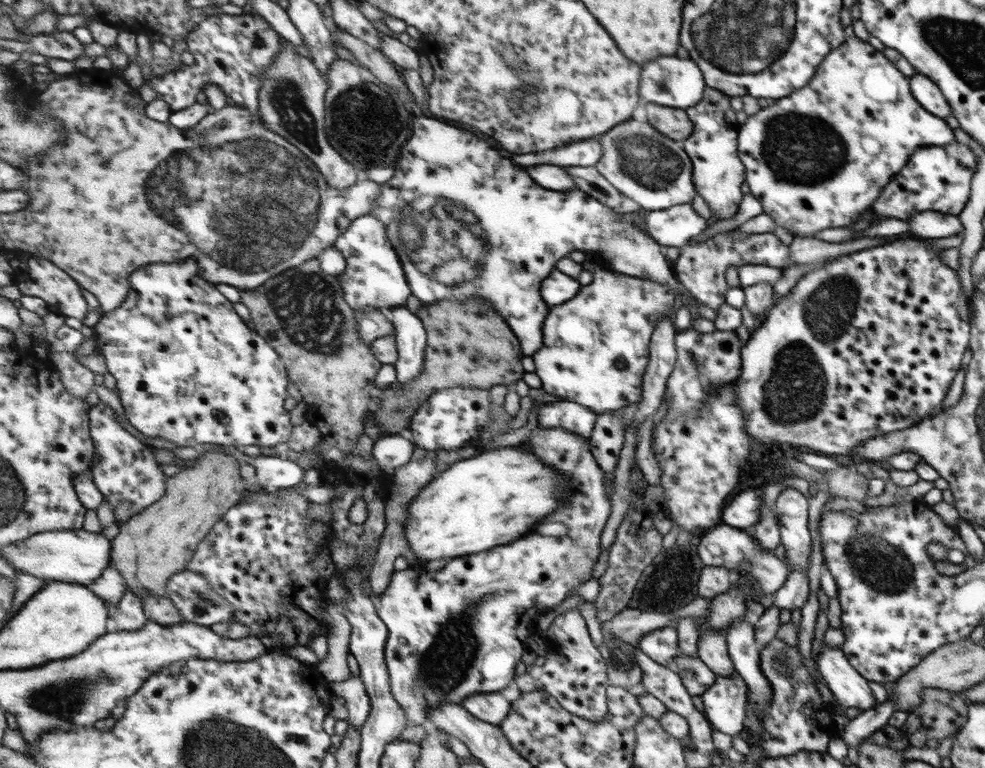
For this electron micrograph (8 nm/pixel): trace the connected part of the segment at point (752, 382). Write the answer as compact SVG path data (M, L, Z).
M909 234L888 238L883 245L851 252L835 257L827 266L820 266L804 274L789 292L779 298L778 303L769 308L764 322L752 332L742 349L742 376L736 380L739 396L739 409L745 413L746 433L759 444L789 444L805 451L819 451L823 455L849 454L850 450L867 439L886 435L893 431L916 425L930 417L931 408L937 408L947 395L953 376L963 358L969 338L968 296L963 292L955 270L945 266L940 258L941 252L925 245L928 238Z

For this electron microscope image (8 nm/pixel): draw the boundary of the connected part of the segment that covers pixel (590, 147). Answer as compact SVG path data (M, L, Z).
M586 139L567 144L567 148L557 148L555 152L539 152L537 154L517 154L513 162L518 166L535 166L550 164L557 166L594 166L602 157L601 145L595 139Z

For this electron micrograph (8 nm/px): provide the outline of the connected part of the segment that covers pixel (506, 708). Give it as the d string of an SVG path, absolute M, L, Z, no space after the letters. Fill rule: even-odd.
M478 693L466 698L464 706L478 719L499 725L509 716L512 702L501 693Z

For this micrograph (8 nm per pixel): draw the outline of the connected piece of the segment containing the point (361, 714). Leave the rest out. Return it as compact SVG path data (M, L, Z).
M350 676L343 682L329 682L332 694L341 696L346 701L348 709L348 724L361 730L372 711L372 702L361 676Z

